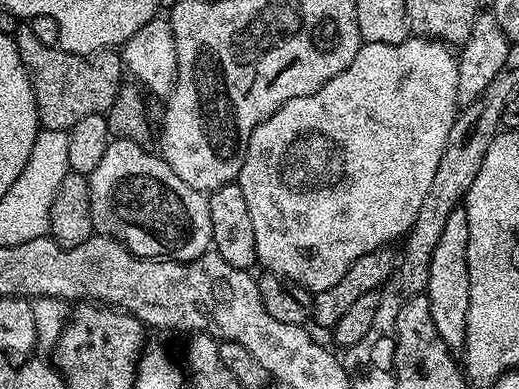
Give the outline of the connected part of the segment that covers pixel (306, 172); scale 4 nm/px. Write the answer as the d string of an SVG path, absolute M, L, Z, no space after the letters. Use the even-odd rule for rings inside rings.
M422 34L399 44L363 43L356 58L336 78L304 98L284 102L276 114L252 130L236 183L250 207L259 261L278 260L281 275L317 294L336 286L364 254L405 237L432 187L448 130L460 111L456 102L458 58L446 48L443 41Z

